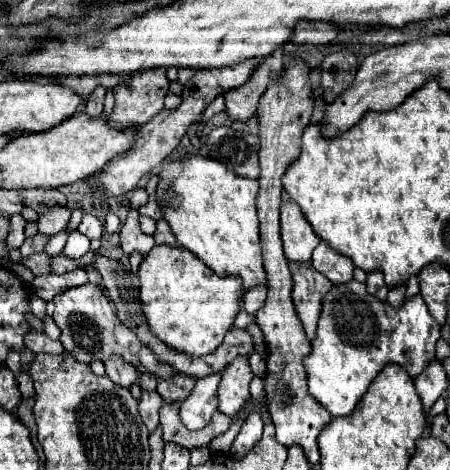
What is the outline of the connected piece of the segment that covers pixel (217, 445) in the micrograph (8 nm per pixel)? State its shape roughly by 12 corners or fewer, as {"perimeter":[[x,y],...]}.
{"perimeter":[[246,416],[234,418],[230,430],[212,440],[210,450],[228,452]]}

